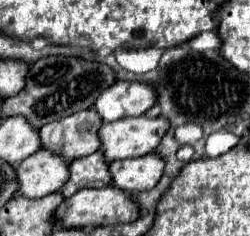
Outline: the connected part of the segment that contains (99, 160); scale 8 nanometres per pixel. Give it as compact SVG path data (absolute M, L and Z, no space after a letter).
M96 151L70 163L70 179L64 185L62 195L70 197L84 187L108 187L110 183L112 179L108 175L108 161L104 155L100 155L100 151Z

